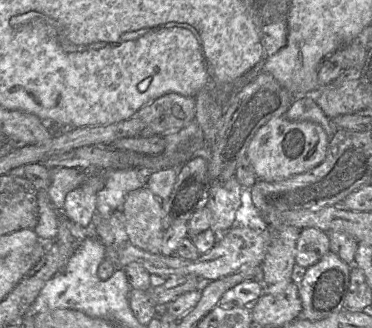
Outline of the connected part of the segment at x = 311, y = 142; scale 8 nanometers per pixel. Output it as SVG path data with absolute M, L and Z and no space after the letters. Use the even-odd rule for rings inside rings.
M281 116L272 118L259 128L248 146L246 157L258 179L277 182L305 173L323 162L329 142L330 137L319 124L311 121L289 121Z

